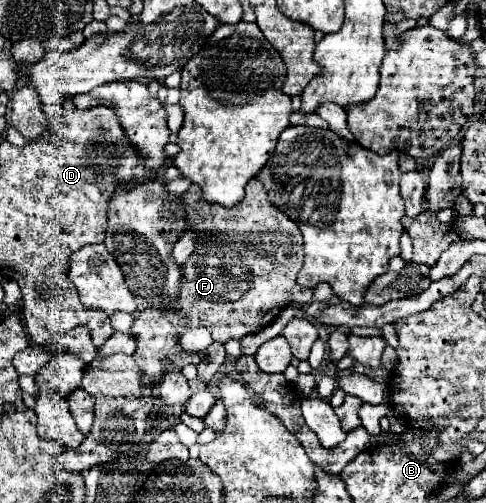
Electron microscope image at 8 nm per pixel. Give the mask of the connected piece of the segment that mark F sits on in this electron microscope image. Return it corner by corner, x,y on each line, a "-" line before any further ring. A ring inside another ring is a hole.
258,179
248,183
244,201
230,209
204,203
200,195
198,185
190,185
182,195
184,211
188,213
184,231
192,231
198,237
194,253
182,265
178,305
148,307
131,327
137,341
134,359
142,369
142,381
146,385
162,379
162,371
166,369
164,357
170,357
170,365
178,369
200,362
197,354
186,352
179,345
184,327
206,327
214,341
226,343
228,339
242,339
264,329
288,303
310,303
314,295
312,289
296,283
296,275
304,263
304,251
288,241
288,227
298,225
278,207
274,209
-
258,219
266,219
268,223
260,227

